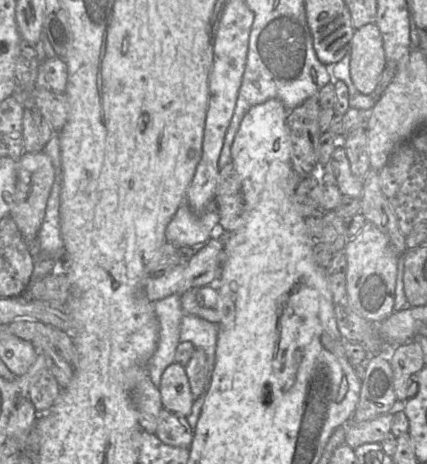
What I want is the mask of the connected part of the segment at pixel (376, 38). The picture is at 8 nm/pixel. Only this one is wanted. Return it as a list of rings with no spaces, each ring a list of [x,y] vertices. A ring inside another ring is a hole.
[[[369,23],[356,29],[351,41],[350,76],[355,88],[370,95],[386,67],[383,39],[378,26]]]

